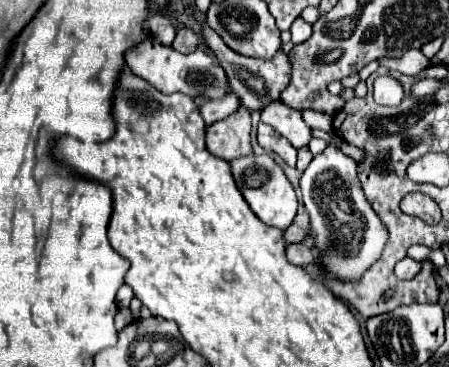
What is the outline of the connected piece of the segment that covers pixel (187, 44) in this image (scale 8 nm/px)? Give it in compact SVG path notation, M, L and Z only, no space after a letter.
M183 28L183 30L177 32L177 36L175 36L175 40L173 40L171 46L178 52L189 54L197 49L199 42L201 42L199 34L195 34L189 28Z

